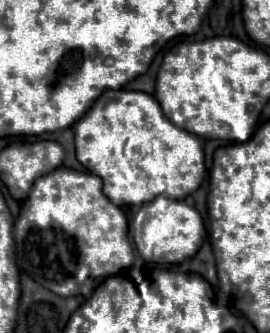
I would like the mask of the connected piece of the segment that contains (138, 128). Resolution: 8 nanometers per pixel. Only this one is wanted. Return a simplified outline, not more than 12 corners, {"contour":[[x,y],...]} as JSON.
{"contour":[[106,90],[74,126],[116,206],[184,200],[202,140],[146,92]]}

